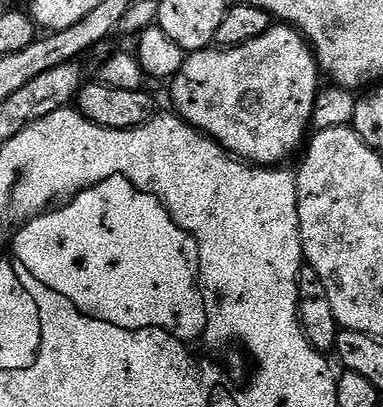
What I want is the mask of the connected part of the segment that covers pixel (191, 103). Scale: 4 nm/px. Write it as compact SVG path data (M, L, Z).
M275 23L272 24L269 31L265 31L265 35L257 35L257 39L249 39L249 43L241 43L230 47L212 47L184 56L181 71L170 82L169 88L171 88L171 101L175 104L173 106L174 112L182 117L188 125L193 126L201 133L207 134L211 140L217 141L219 146L227 150L230 156L244 163L260 167L275 167L280 163L286 162L283 161L286 157L293 156L295 152L298 154L308 140L309 132L307 133L307 128L309 130L312 128L315 116L315 101L319 98L321 92L319 77L321 78L319 61L315 57L315 50L308 45L307 38L298 29L286 23Z

